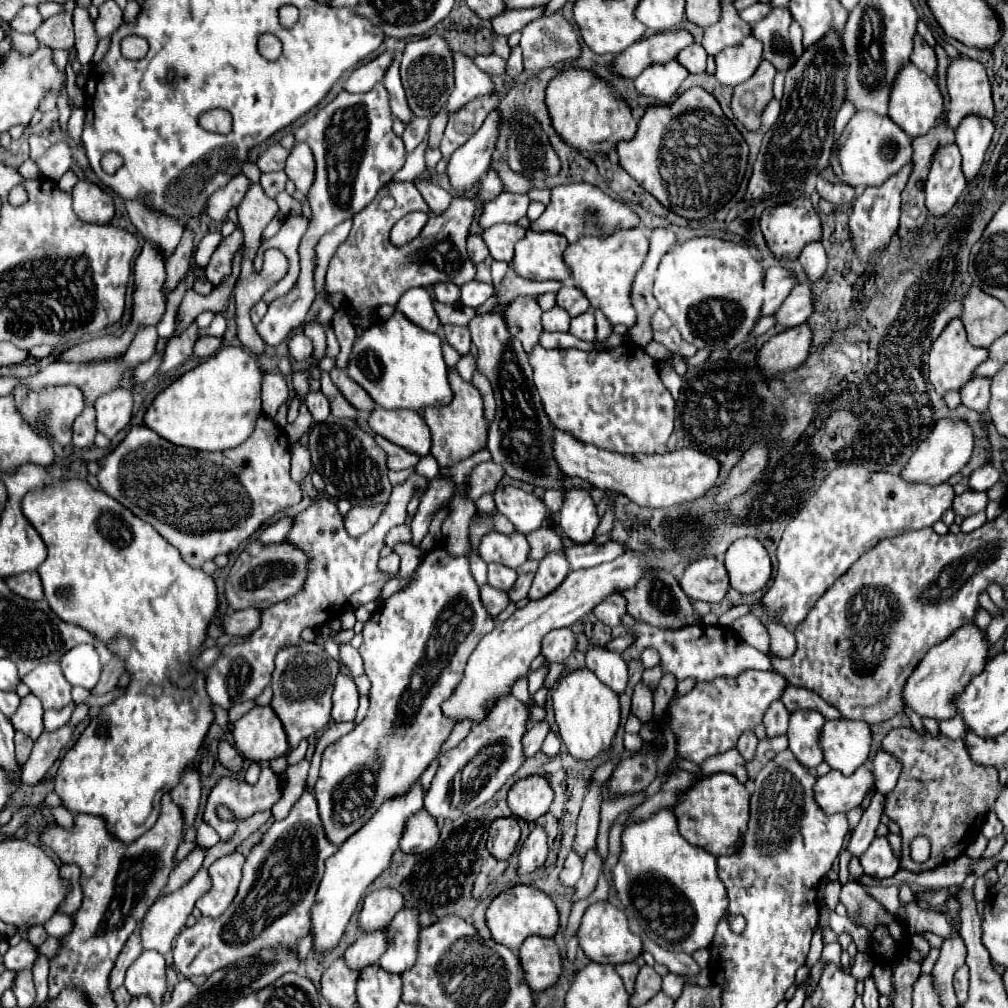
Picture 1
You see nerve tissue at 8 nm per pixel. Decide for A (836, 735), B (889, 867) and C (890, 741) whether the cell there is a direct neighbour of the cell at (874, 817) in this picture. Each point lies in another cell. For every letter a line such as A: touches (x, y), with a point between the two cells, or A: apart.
A: apart
B: touches (867, 847)
C: touches (884, 803)

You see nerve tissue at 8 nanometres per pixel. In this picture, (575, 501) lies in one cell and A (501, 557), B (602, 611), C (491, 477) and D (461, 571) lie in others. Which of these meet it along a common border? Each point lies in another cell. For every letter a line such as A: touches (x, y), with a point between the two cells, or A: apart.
A: apart
B: apart
C: apart
D: apart

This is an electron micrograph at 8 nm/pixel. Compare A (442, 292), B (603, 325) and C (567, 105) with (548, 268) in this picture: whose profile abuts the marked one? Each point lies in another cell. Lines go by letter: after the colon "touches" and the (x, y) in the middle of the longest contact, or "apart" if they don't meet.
A: apart
B: apart
C: apart

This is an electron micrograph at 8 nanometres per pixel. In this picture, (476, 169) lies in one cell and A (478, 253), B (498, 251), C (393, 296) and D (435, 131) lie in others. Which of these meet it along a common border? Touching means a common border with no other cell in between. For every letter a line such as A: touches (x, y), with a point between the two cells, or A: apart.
A: apart
B: apart
C: touches (485, 173)
D: apart

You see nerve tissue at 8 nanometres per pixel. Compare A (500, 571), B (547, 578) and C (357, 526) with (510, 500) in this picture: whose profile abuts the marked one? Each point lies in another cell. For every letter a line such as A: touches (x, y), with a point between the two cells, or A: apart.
A: apart
B: apart
C: apart

